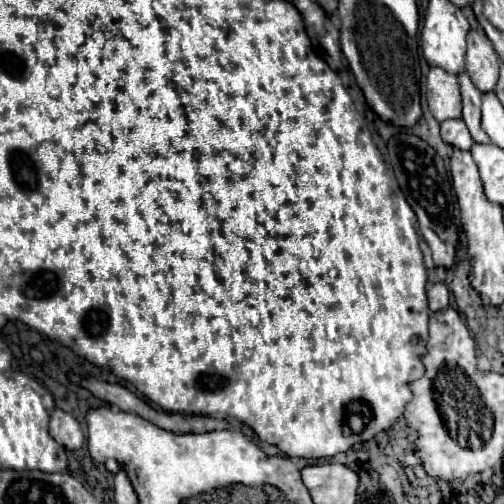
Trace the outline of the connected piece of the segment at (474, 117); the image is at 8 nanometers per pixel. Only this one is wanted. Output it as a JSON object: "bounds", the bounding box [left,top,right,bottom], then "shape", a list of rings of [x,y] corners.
{"bounds":[457,70,489,142],"shape":[[[467,70],[459,72],[457,78],[461,84],[461,96],[463,96],[463,120],[475,142],[489,142],[489,136],[481,130],[481,92],[471,82],[471,76],[467,74]]]}

